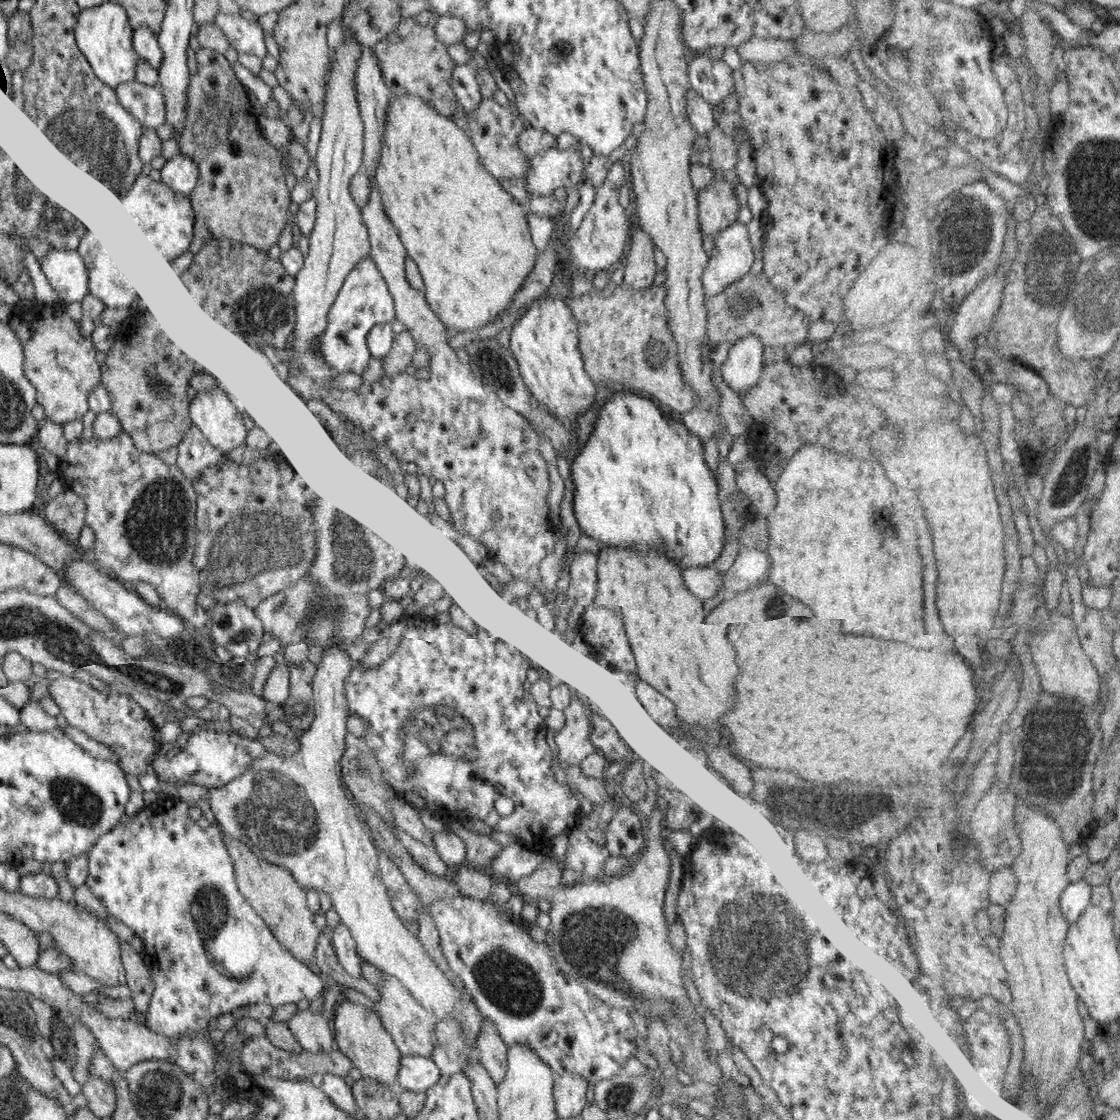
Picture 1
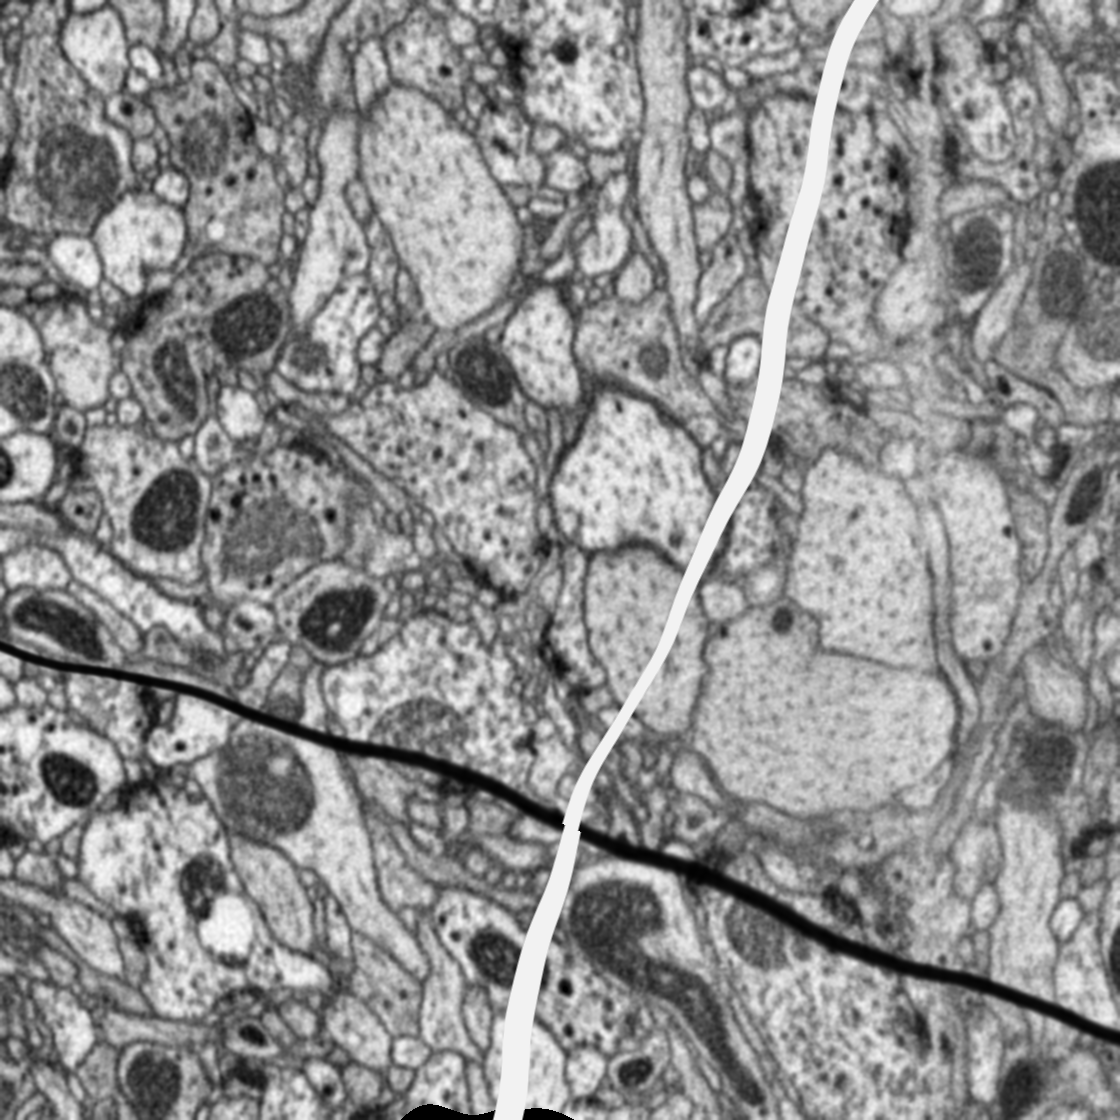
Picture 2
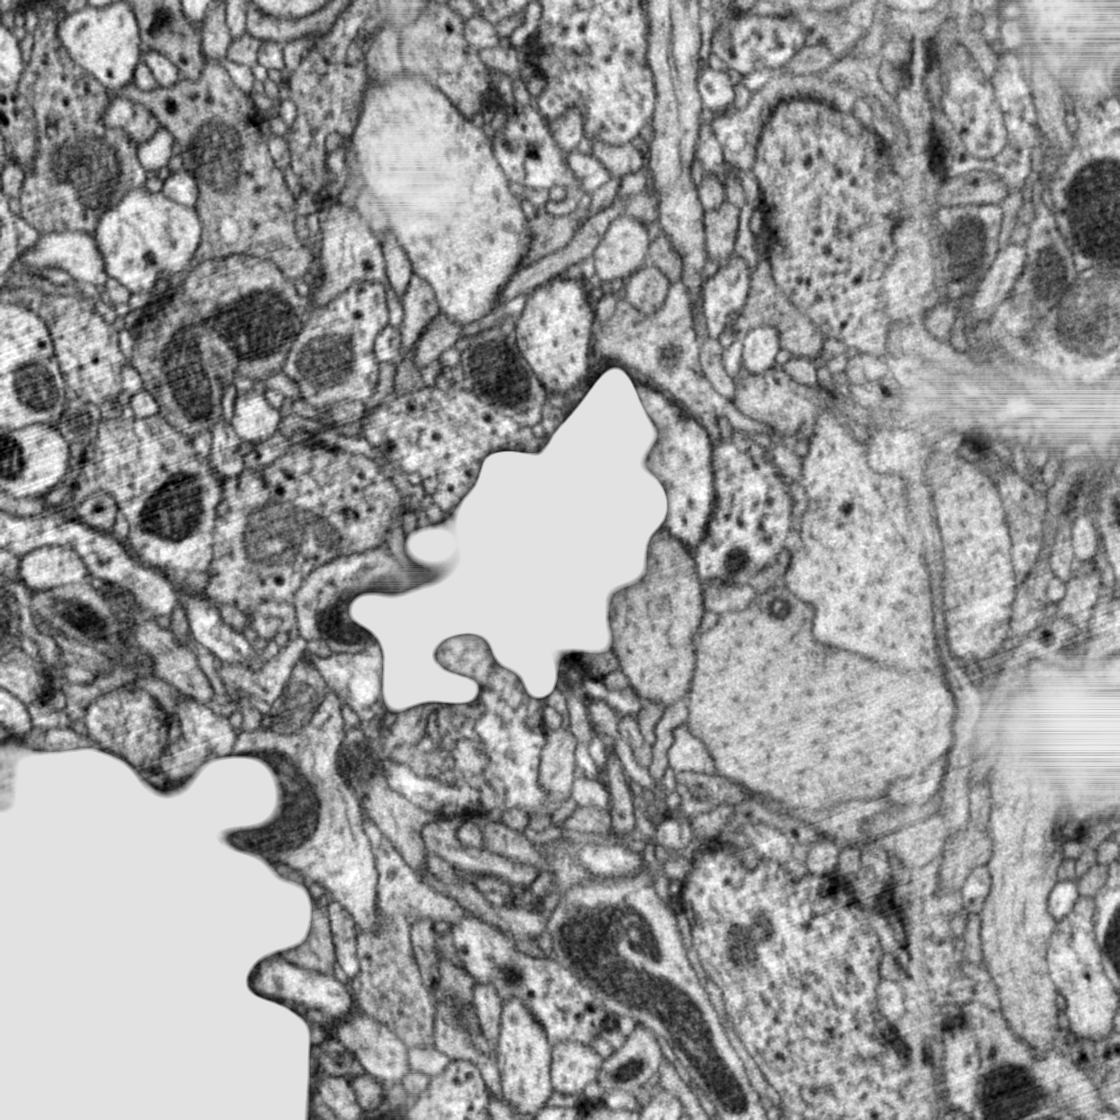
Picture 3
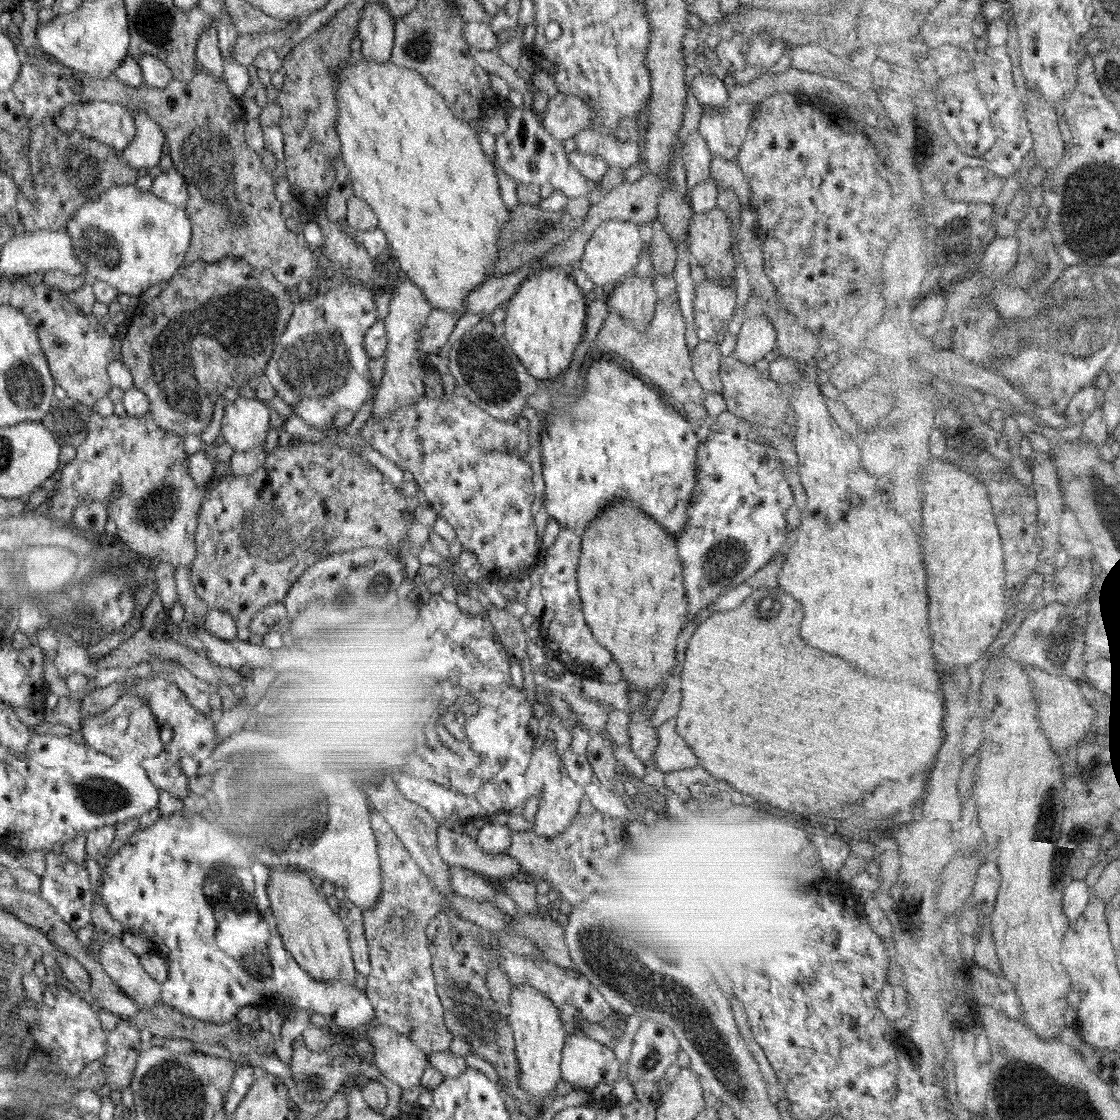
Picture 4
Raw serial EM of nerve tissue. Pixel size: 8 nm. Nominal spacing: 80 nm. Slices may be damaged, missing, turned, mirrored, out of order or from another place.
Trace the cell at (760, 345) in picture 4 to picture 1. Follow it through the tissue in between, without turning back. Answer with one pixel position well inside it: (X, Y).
(743, 370)

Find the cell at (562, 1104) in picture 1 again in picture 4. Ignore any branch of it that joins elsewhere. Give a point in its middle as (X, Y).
(584, 1062)

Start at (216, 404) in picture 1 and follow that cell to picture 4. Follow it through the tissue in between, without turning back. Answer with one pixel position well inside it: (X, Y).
(246, 420)

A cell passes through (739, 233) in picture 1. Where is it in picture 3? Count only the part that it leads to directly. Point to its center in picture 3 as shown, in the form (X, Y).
(725, 294)

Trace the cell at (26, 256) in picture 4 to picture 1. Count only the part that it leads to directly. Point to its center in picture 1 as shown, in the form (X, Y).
(65, 272)

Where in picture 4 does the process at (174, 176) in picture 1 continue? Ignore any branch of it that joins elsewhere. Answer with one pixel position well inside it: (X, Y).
(171, 186)

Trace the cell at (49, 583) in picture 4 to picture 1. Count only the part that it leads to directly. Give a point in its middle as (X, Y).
(8, 567)

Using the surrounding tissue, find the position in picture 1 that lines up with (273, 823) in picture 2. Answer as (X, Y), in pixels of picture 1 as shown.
(282, 848)

